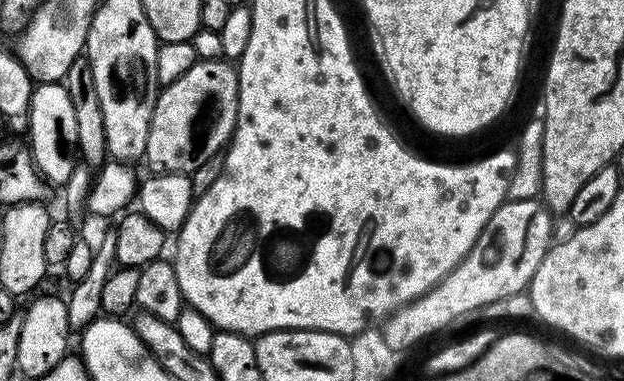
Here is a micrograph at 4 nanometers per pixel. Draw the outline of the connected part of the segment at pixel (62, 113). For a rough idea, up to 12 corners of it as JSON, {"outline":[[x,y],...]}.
{"outline":[[64,82],[37,83],[27,140],[37,170],[64,185],[79,164]]}

